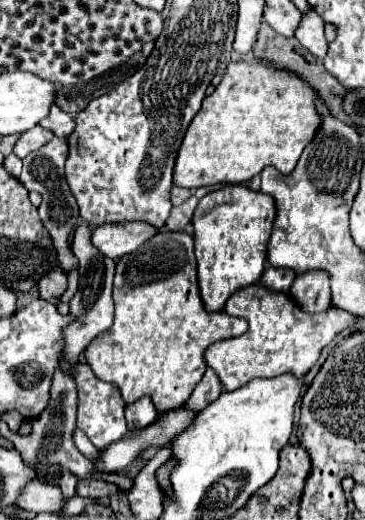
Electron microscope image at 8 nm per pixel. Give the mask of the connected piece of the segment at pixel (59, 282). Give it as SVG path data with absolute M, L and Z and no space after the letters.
M52 267L52 271L48 271L38 283L38 297L54 305L60 303L60 295L64 291L66 291L66 275L58 267Z

